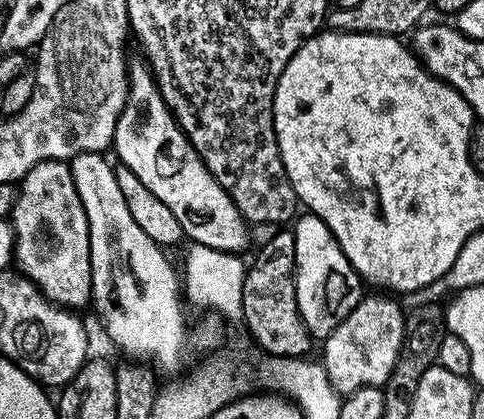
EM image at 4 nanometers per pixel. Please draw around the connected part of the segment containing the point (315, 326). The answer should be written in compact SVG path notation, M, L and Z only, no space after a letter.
M301 214L296 257L296 300L302 321L313 337L326 337L358 306L362 298L360 274L342 253L328 226L316 215Z

